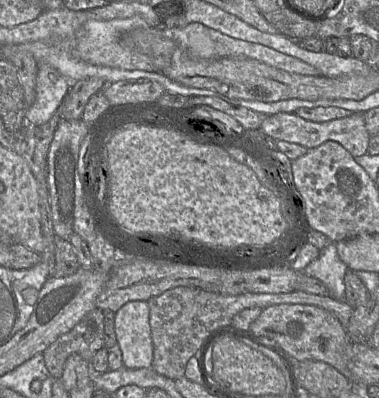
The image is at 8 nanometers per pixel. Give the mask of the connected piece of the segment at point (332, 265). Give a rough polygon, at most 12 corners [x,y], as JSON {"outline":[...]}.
{"outline":[[336,243],[320,250],[303,270],[320,280],[329,297],[345,301],[347,265]]}

